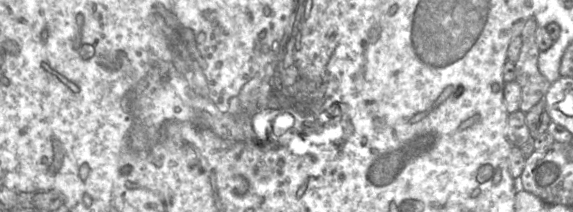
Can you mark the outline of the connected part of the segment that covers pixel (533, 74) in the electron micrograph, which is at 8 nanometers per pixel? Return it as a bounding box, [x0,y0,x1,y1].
[514,17,551,113]

